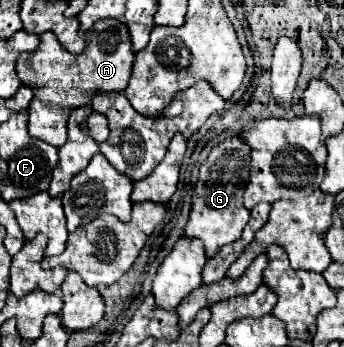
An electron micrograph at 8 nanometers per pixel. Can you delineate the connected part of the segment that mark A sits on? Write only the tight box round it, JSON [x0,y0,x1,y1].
[17,19,133,147]

